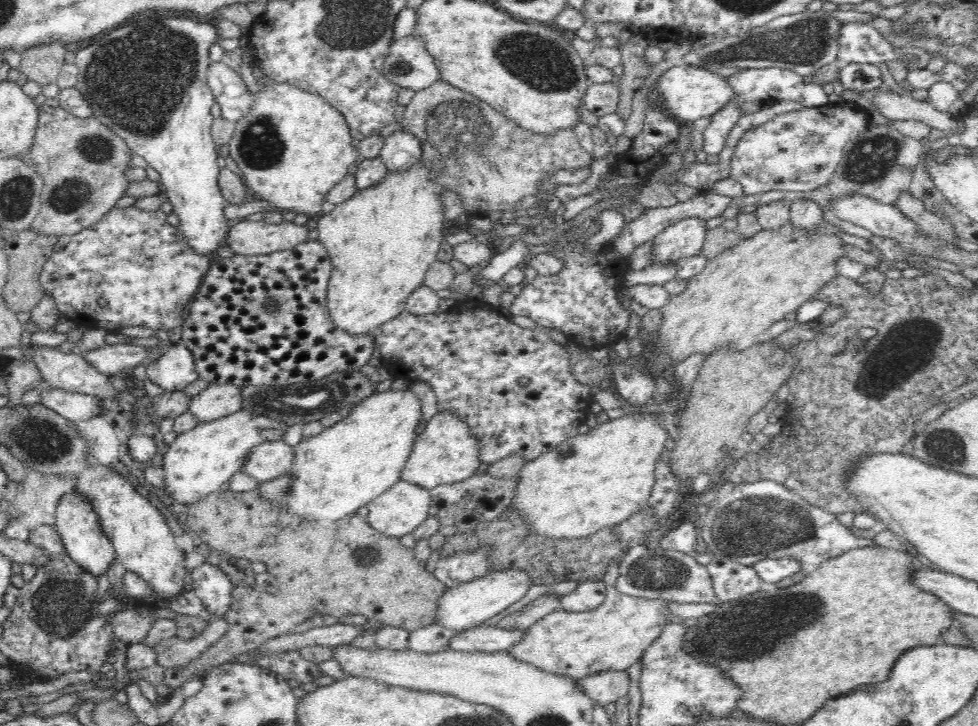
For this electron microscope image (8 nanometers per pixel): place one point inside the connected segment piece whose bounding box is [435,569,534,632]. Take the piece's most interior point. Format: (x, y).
(469, 605)

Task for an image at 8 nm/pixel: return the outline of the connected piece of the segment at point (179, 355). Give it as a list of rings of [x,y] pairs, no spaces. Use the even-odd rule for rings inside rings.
[[[182,343],[168,347],[145,367],[147,377],[164,391],[182,391],[198,379],[193,354]]]

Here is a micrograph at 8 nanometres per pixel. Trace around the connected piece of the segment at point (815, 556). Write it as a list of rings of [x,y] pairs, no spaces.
[[[773,480],[740,484],[728,481],[718,488],[715,501],[708,506],[710,510],[706,516],[701,517],[702,522],[699,524],[699,531],[707,549],[714,554],[730,557],[743,566],[752,566],[766,558],[778,559],[789,556],[800,562],[803,571],[810,574],[826,560],[836,558],[835,556],[840,556],[849,550],[876,546],[872,539],[855,536],[850,528],[840,524],[837,515],[809,504],[798,493]]]

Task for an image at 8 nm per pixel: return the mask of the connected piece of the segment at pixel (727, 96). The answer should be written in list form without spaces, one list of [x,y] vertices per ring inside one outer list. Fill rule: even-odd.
[[[692,65],[674,66],[666,70],[659,76],[655,88],[657,98],[660,98],[660,107],[678,122],[694,123],[704,116],[713,115],[722,107],[726,107],[726,104],[730,104],[736,94],[728,85],[727,72],[718,75]]]

